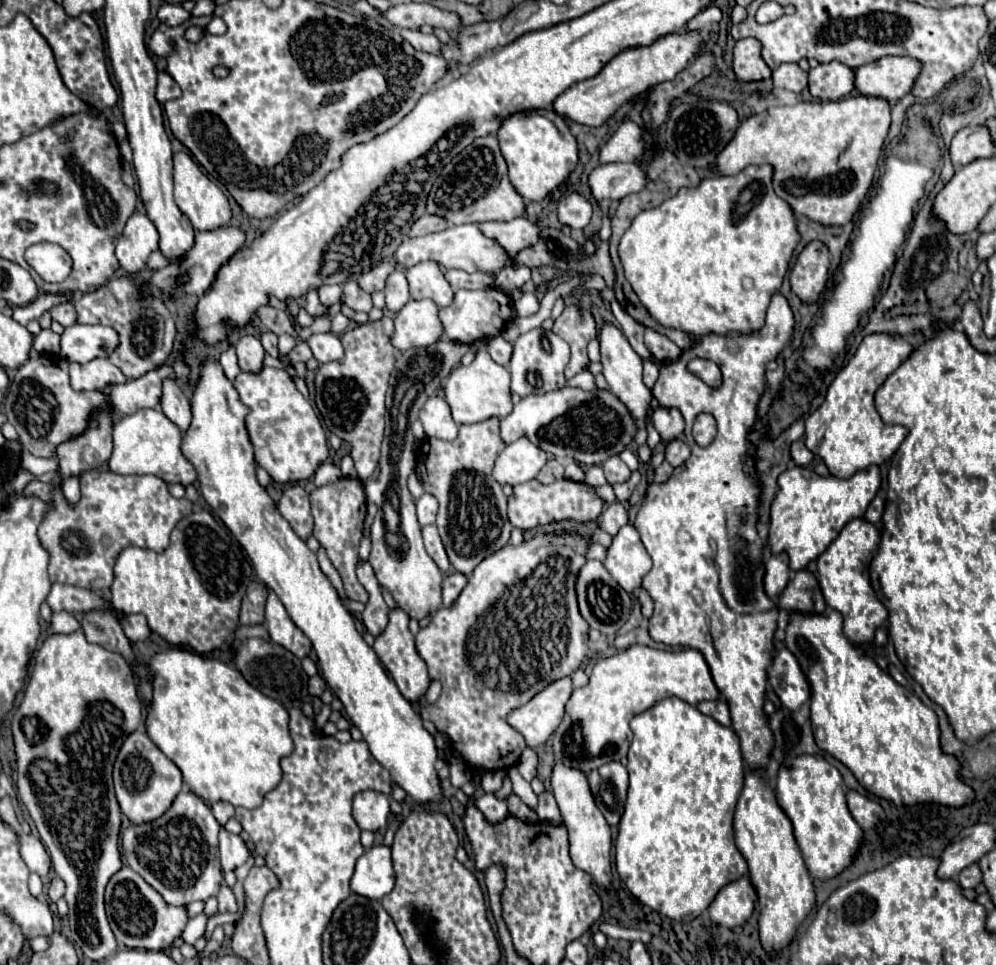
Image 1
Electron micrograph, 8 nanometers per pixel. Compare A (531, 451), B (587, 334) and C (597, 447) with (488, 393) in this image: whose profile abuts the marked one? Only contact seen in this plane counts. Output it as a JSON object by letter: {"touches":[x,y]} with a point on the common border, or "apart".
{"A":"apart","B":"apart","C":{"touches":[508,413]}}

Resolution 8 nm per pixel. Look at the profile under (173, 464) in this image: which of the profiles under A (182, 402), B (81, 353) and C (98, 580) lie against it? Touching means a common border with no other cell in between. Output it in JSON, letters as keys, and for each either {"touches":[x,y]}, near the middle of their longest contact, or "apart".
{"A":{"touches":[170,421]},"B":"apart","C":{"touches":[137,475]}}

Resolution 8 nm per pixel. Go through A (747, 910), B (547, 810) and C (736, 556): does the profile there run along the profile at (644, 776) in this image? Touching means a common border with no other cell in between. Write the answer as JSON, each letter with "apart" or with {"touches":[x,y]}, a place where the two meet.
{"A":{"touches":[722,888]},"B":"apart","C":{"touches":[739,746]}}

